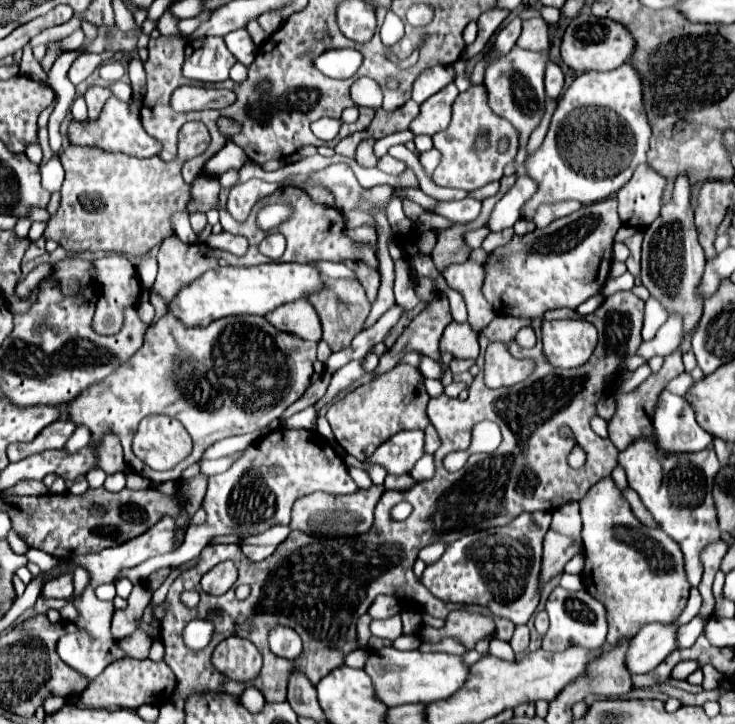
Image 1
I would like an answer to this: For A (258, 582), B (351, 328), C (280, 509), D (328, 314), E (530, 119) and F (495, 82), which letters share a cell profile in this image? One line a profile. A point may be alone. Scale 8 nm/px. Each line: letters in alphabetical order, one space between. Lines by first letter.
A
B D
C
E F

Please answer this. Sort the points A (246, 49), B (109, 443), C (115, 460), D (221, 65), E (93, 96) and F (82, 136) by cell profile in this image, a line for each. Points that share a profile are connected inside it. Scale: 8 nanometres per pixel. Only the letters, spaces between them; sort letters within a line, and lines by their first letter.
A
B C
D
E
F

